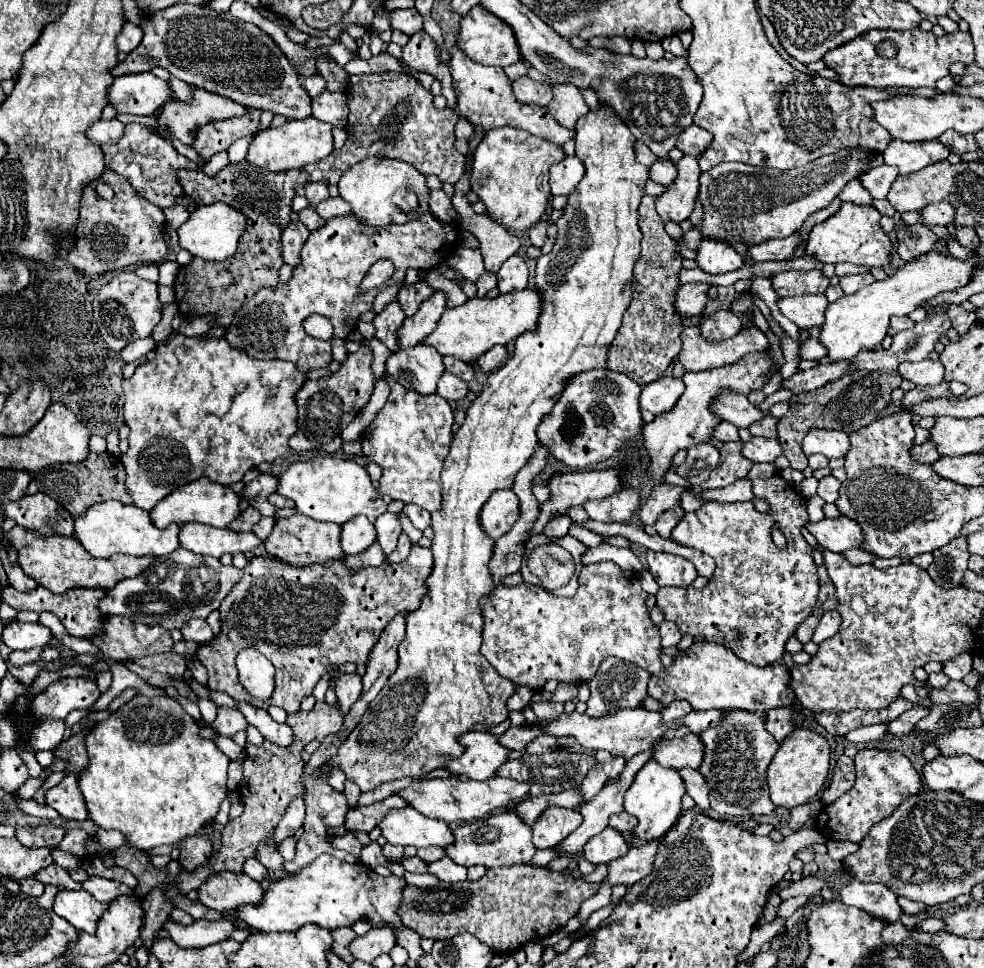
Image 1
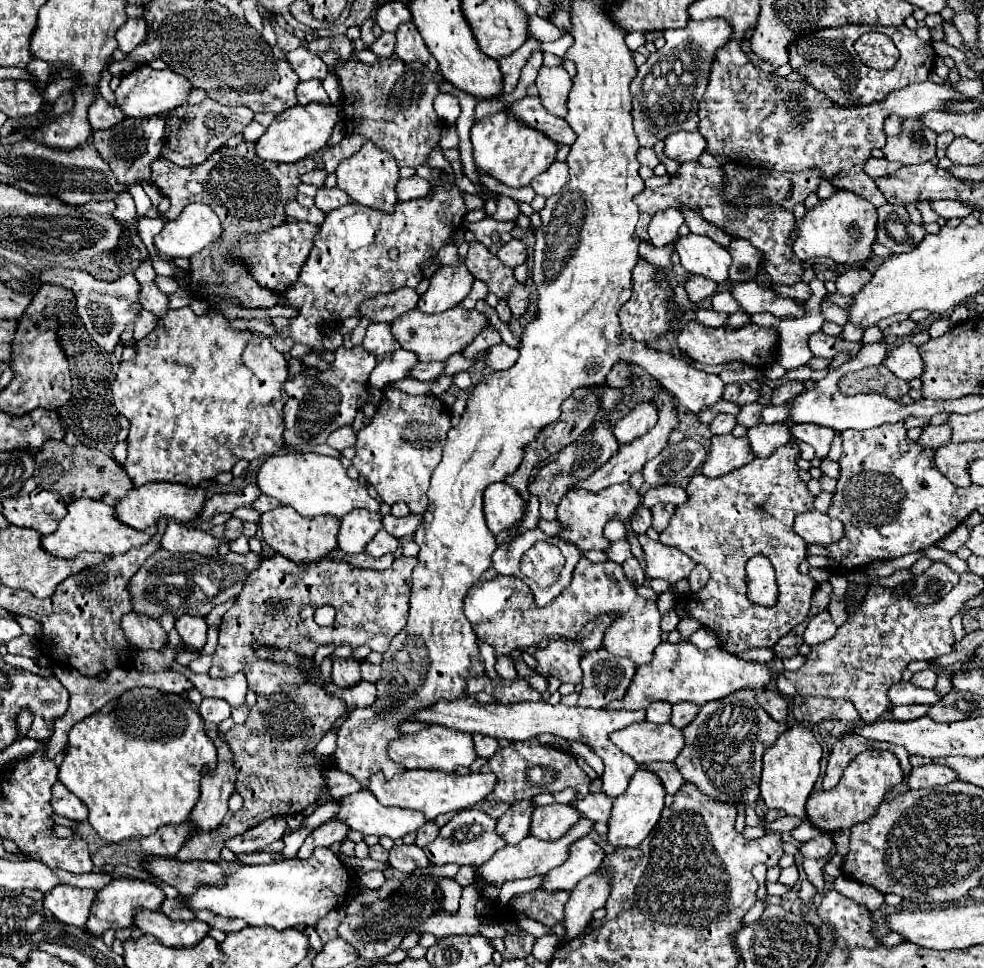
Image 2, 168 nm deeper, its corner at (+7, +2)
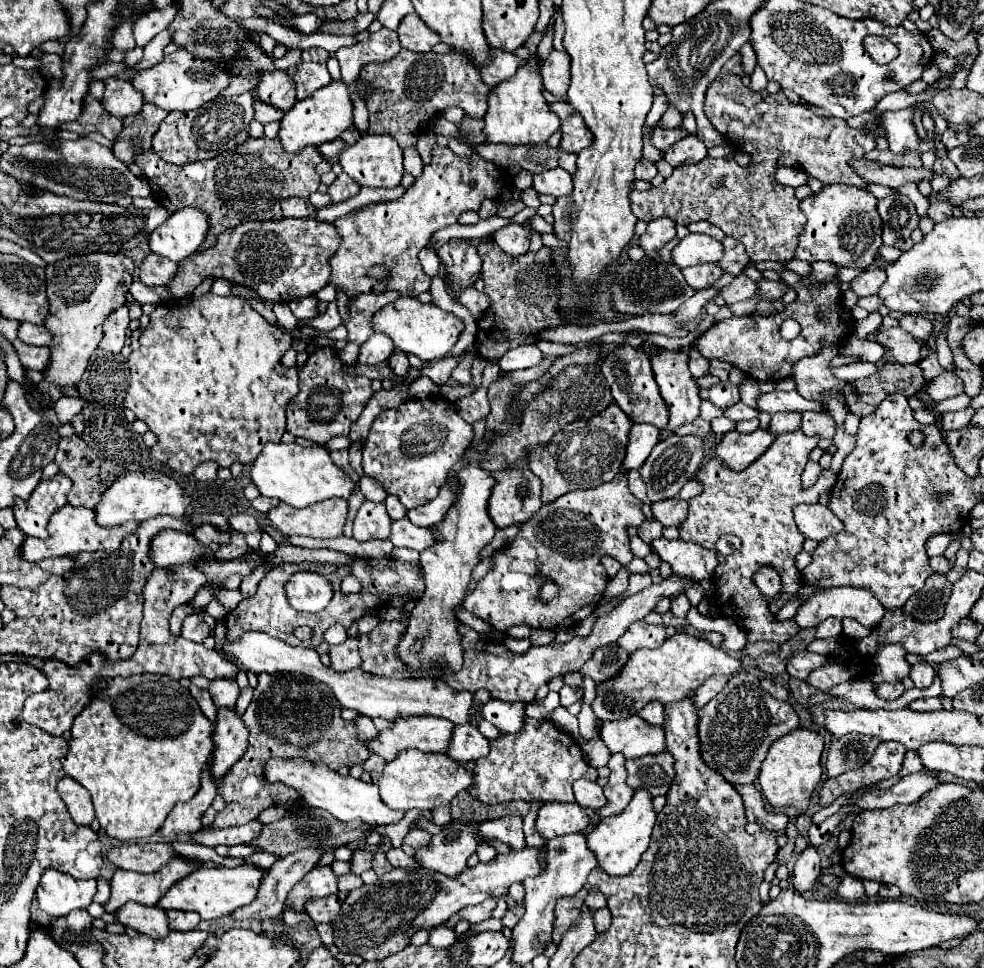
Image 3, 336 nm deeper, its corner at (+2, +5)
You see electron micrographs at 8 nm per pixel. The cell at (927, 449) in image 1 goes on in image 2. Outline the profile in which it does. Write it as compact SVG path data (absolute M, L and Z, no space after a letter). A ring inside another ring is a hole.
M939 424L939 426L927 426L919 438L919 444L927 448L939 448L949 440L951 440L951 426Z

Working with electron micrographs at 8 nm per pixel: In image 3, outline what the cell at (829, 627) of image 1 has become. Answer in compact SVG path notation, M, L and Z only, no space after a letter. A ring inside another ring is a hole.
M824 619L816 627L816 639L828 639L828 637L838 637L842 633L842 623L840 619Z

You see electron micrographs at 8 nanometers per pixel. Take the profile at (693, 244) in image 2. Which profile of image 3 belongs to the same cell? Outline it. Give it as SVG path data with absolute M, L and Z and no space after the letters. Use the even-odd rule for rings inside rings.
M690 233L684 239L680 239L680 243L674 247L672 259L680 269L684 269L702 263L718 263L722 253L724 247L714 237L704 233Z

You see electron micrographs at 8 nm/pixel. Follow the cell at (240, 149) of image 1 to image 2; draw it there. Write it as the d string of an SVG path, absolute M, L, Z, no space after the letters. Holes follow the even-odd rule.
M251 122L245 130L243 130L243 140L249 140L249 142L255 142L255 140L259 140L261 136L263 136L263 132L265 132L265 128L259 124L259 122Z

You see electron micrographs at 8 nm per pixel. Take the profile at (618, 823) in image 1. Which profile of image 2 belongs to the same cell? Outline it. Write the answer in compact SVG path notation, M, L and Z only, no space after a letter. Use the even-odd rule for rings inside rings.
M589 792L585 798L575 802L575 808L581 812L581 816L593 822L607 822L607 818L611 816L611 804L613 800L607 798L607 794Z

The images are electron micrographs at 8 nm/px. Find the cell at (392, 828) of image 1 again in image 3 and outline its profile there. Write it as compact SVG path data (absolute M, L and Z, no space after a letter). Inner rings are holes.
M270 759L266 763L266 779L268 783L282 781L300 791L300 799L310 807L324 809L332 813L340 821L360 821L368 825L394 825L404 817L404 811L394 811L384 805L378 795L378 787L372 783L364 783L360 779L352 779L350 775L340 775L330 771L326 765L314 765L302 759Z

